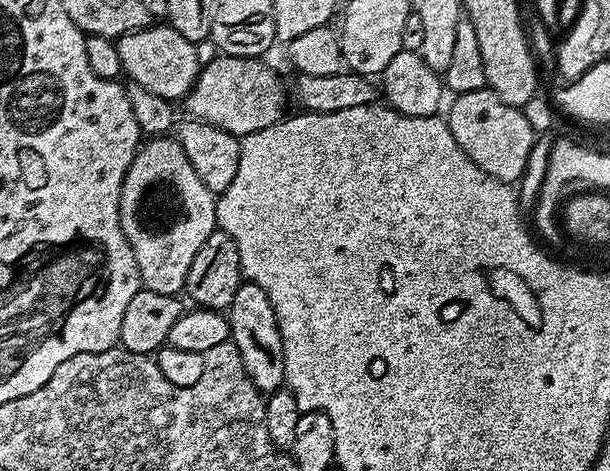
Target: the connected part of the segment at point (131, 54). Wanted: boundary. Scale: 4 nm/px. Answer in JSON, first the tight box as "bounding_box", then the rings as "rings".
{"bounding_box":[116,23,202,103],"rings":[[[152,23],[146,29],[139,29],[116,41],[118,59],[122,59],[122,73],[129,82],[140,84],[154,95],[176,103],[187,98],[188,92],[196,85],[202,60],[196,54],[197,46],[190,39],[178,35],[167,23]]]}

